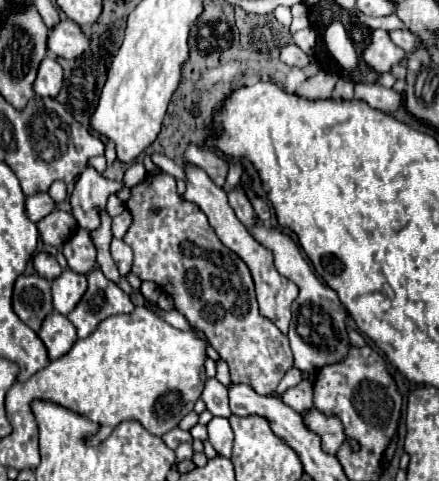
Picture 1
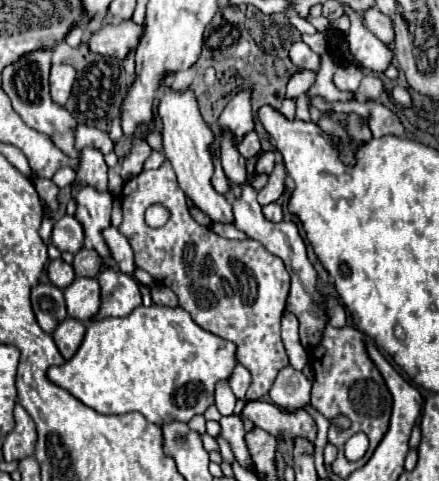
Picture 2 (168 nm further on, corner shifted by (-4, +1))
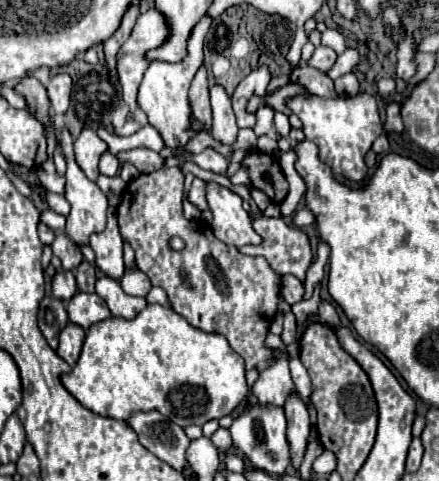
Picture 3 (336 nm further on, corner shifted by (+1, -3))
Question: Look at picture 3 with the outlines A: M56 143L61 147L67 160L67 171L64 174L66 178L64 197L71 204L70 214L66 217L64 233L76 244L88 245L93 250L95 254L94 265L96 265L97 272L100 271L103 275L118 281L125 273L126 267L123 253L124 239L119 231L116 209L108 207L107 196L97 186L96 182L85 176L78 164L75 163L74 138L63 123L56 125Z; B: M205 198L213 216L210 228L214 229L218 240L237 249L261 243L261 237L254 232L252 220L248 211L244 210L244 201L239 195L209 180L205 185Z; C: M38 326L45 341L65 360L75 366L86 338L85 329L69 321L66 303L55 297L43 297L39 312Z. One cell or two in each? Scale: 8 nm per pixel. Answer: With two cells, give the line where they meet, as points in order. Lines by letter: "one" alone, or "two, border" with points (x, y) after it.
A: two, border (109, 208), (104, 229), (94, 232), (88, 238), (88, 244)
B: one
C: two, border (69, 321), (58, 335), (56, 351)

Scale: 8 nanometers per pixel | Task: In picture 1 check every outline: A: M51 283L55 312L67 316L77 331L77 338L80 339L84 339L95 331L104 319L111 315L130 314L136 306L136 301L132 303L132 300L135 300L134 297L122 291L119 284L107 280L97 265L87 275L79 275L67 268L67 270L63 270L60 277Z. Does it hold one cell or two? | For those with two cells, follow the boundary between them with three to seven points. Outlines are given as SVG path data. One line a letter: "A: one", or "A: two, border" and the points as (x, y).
A: two, border (87, 275), (86, 290), (74, 308), (66, 315)

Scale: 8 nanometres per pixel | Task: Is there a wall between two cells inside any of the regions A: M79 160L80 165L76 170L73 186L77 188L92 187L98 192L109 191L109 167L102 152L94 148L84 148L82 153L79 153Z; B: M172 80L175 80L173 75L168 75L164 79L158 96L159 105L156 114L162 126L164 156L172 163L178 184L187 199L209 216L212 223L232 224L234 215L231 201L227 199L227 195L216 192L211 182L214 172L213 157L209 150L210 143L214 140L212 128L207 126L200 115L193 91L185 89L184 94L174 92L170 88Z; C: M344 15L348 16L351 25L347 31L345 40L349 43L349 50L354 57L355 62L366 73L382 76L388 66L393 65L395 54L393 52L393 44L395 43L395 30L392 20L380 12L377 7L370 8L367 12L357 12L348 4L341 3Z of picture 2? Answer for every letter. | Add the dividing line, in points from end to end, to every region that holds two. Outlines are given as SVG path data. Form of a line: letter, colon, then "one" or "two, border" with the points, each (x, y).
A: one
B: one
C: two, border (363, 12), (365, 24), (391, 48)

